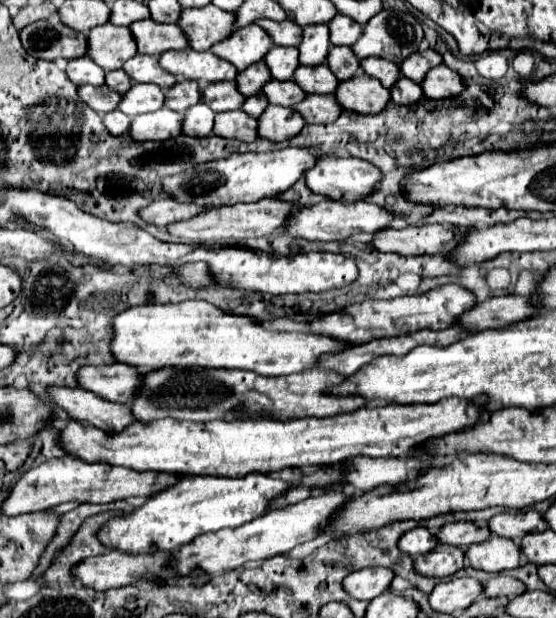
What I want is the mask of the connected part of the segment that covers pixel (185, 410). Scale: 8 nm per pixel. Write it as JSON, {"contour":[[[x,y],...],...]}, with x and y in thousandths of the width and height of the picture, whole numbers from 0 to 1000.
{"contour":[[[299,594],[284,597],[273,604],[259,607],[259,623],[248,633],[248,639],[234,649],[234,662],[248,681],[281,681],[291,675],[309,675],[309,678],[338,678],[353,684],[371,684],[385,678],[403,678],[406,668],[424,655],[435,652],[446,665],[468,668],[468,665],[486,665],[496,672],[496,678],[514,681],[514,678],[532,678],[532,675],[594,675],[594,672],[612,672],[626,665],[651,662],[662,655],[658,642],[604,642],[597,636],[586,636],[586,629],[612,623],[622,610],[612,604],[601,604],[597,597],[576,597],[561,594],[547,604],[529,604],[529,607],[511,607],[511,610],[471,610],[453,600],[410,600],[410,597],[360,597],[360,594]]]}

